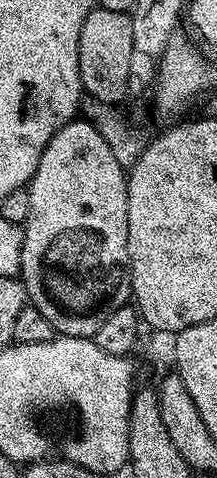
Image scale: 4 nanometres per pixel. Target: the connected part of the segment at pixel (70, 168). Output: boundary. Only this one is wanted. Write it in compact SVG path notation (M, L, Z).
M93 121L70 122L52 140L48 140L48 148L44 148L44 156L40 156L40 164L36 164L36 172L30 177L28 189L32 208L28 208L28 220L24 224L26 235L24 236L24 256L22 257L21 279L26 286L26 297L43 316L48 319L48 324L59 335L68 338L93 338L96 328L116 312L116 308L127 305L131 301L132 291L130 288L130 257L128 256L128 196L126 195L127 171L116 160L108 140L98 131Z

